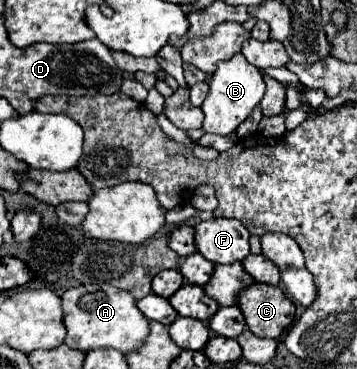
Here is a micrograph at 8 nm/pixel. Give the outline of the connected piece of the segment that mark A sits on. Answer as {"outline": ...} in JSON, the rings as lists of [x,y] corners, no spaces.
{"outline":[[[92,283],[68,289],[62,295],[62,309],[64,325],[68,329],[64,343],[72,349],[90,351],[112,347],[122,353],[130,353],[132,349],[140,349],[140,345],[144,345],[144,339],[148,337],[148,319],[140,313],[140,309],[136,309],[136,299],[132,297],[132,293],[116,289],[108,283]]]}

